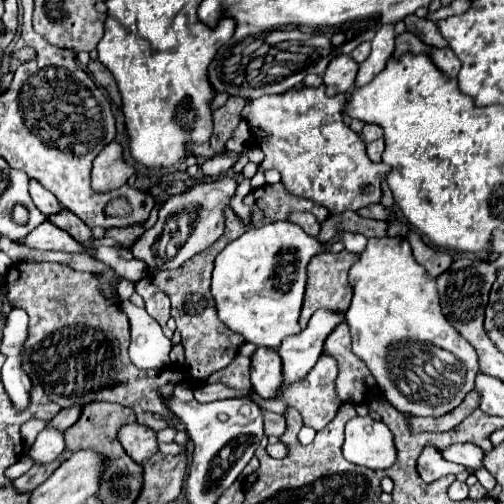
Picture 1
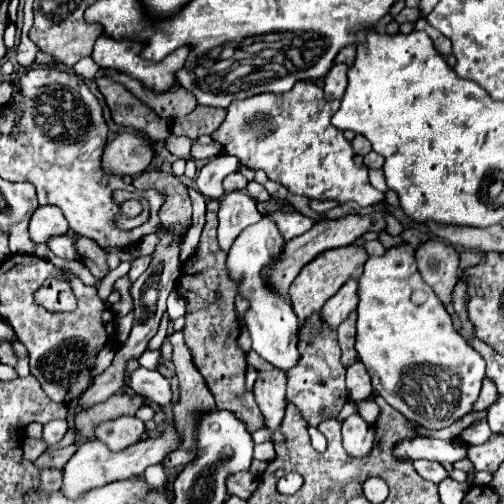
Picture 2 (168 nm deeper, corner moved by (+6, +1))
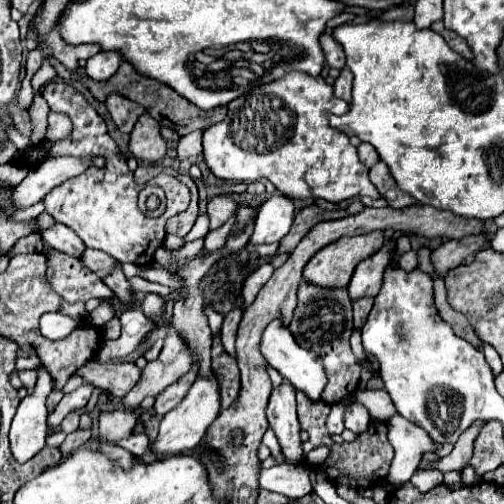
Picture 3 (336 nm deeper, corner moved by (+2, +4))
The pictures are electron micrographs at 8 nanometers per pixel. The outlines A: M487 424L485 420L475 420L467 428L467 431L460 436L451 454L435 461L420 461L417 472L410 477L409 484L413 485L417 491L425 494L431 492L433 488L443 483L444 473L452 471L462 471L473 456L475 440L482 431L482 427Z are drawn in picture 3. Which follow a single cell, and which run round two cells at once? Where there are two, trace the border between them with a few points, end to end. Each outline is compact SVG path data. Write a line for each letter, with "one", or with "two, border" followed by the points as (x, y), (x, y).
A: two, border (417, 471), (435, 468), (443, 473)

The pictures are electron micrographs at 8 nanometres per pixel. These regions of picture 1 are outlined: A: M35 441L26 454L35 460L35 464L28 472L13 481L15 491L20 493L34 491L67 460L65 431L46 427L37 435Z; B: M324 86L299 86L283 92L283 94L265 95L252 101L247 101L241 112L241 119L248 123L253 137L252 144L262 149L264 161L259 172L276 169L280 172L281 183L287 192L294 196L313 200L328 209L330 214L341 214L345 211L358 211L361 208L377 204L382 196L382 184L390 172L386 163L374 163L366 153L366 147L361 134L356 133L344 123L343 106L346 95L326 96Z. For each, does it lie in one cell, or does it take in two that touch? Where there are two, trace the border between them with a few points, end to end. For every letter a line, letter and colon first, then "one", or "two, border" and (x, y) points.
A: two, border (65, 454), (63, 453), (49, 462), (35, 463)
B: one

